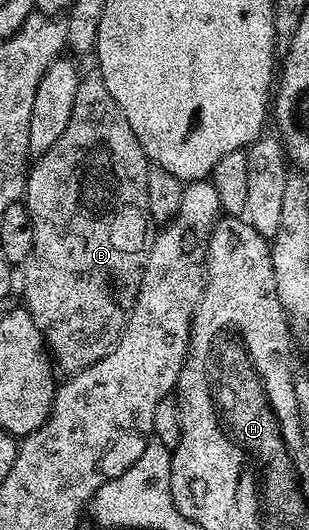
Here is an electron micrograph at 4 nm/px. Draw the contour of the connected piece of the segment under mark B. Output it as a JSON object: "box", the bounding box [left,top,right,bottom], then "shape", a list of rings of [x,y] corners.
{"box":[22,71,150,374],"shape":[[[99,71],[81,75],[78,94],[74,94],[74,110],[70,118],[70,126],[62,133],[62,138],[50,146],[41,156],[35,157],[34,166],[29,167],[28,178],[24,185],[23,203],[26,205],[30,218],[34,222],[34,250],[30,258],[22,266],[24,272],[24,300],[23,303],[28,313],[34,318],[34,326],[44,335],[44,343],[55,363],[65,368],[65,373],[71,374],[81,372],[83,368],[94,366],[120,341],[122,330],[126,326],[128,316],[132,313],[134,302],[138,298],[138,290],[142,286],[142,274],[144,263],[148,261],[148,250],[150,247],[150,232],[148,236],[148,203],[146,202],[146,178],[150,161],[142,150],[138,138],[134,138],[134,130],[130,130],[130,122],[126,122],[126,114],[118,110],[118,102],[114,102],[110,90],[106,90],[106,82],[102,82]]]}

